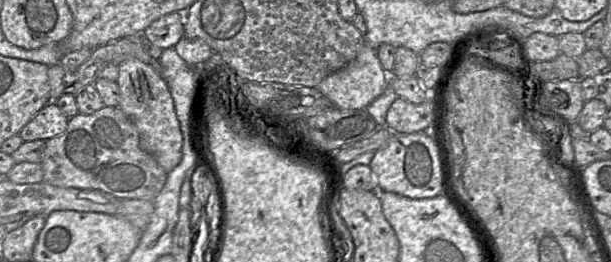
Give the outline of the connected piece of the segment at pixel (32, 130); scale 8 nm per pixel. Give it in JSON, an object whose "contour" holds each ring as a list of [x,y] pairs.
{"contour":[[[49,102],[21,129],[19,136],[24,141],[48,140],[61,135],[68,121],[56,102]]]}

